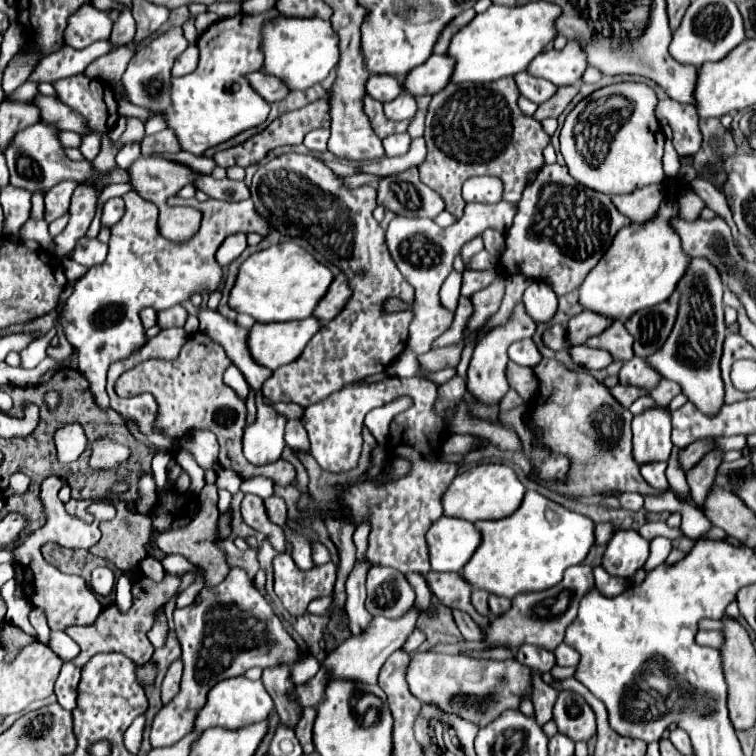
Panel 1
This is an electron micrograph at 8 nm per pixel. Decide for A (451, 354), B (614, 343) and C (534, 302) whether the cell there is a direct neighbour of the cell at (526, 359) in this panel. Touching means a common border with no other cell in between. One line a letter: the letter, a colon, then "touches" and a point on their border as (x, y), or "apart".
A: apart
B: apart
C: apart

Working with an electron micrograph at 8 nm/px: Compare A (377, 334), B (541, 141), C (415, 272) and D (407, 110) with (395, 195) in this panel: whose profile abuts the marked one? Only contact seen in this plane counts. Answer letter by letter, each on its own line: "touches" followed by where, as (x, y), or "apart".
A: touches (375, 197)
B: touches (431, 188)
C: touches (415, 217)
D: apart

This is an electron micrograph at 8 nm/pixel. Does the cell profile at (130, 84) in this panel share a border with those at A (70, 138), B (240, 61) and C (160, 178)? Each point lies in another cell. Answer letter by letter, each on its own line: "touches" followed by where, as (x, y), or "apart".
A: apart
B: touches (170, 96)
C: apart

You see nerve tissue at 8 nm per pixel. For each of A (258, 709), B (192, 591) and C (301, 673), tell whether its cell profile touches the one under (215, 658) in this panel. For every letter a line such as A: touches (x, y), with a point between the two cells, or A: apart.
A: touches (208, 693)
B: touches (193, 600)
C: touches (299, 659)

